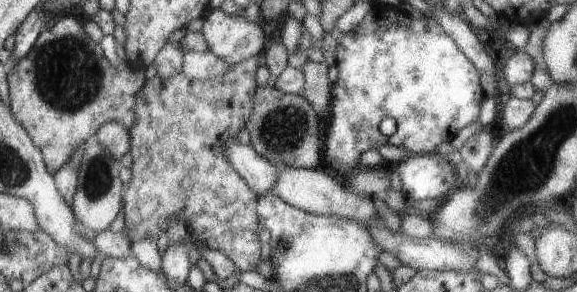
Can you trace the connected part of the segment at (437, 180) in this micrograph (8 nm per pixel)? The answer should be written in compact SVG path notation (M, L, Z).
M408 151L406 157L392 167L399 174L403 184L401 192L408 199L444 198L456 187L452 165L435 152Z

